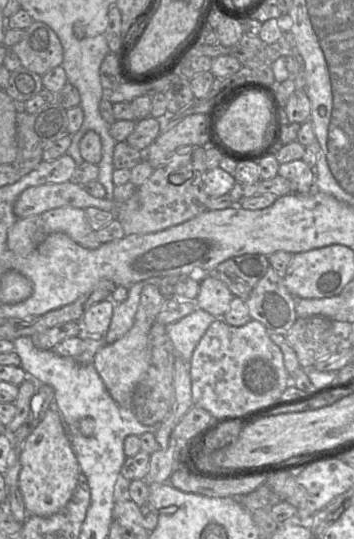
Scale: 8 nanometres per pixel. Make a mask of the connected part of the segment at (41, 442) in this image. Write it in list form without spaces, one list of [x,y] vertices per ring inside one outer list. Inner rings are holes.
[[[50,408],[45,418],[27,437],[20,453],[20,464],[18,486],[22,493],[28,516],[48,517],[60,511],[72,497],[81,478],[81,470],[66,433],[62,416],[56,408]]]

